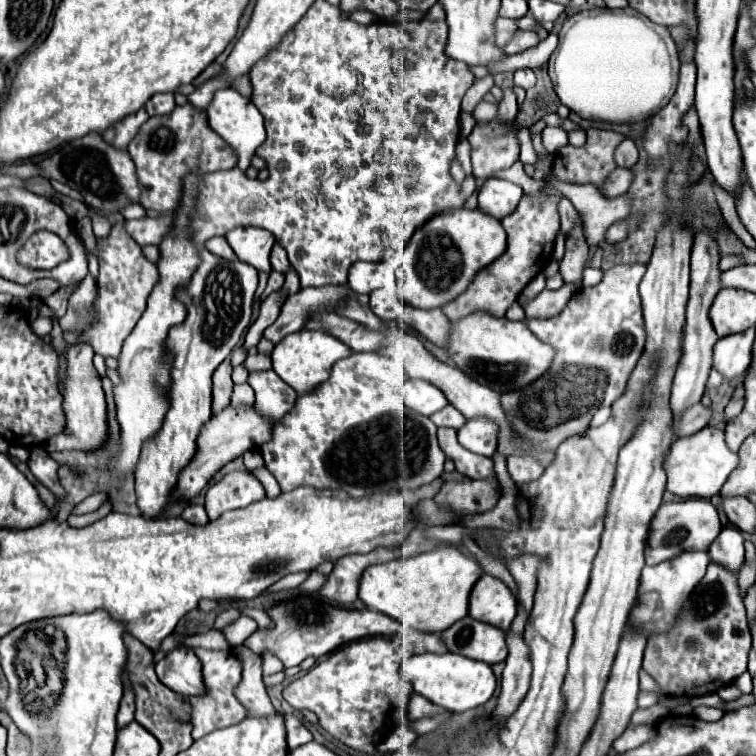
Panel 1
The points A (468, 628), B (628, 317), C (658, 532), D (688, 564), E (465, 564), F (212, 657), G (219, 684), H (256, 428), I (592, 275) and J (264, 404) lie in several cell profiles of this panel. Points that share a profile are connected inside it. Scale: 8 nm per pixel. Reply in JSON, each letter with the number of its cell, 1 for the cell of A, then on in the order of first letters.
{"A":1,"B":2,"C":3,"D":4,"E":5,"F":6,"G":6,"H":7,"I":8,"J":9}

